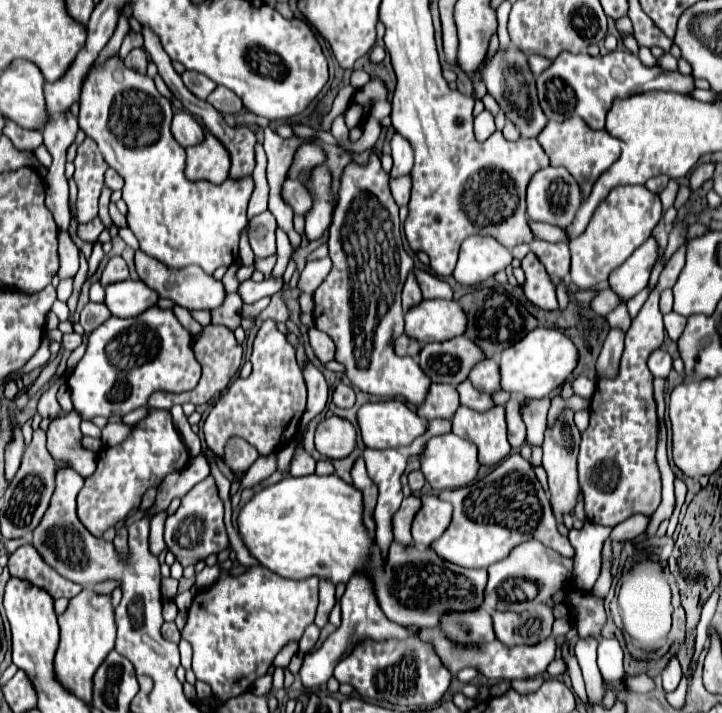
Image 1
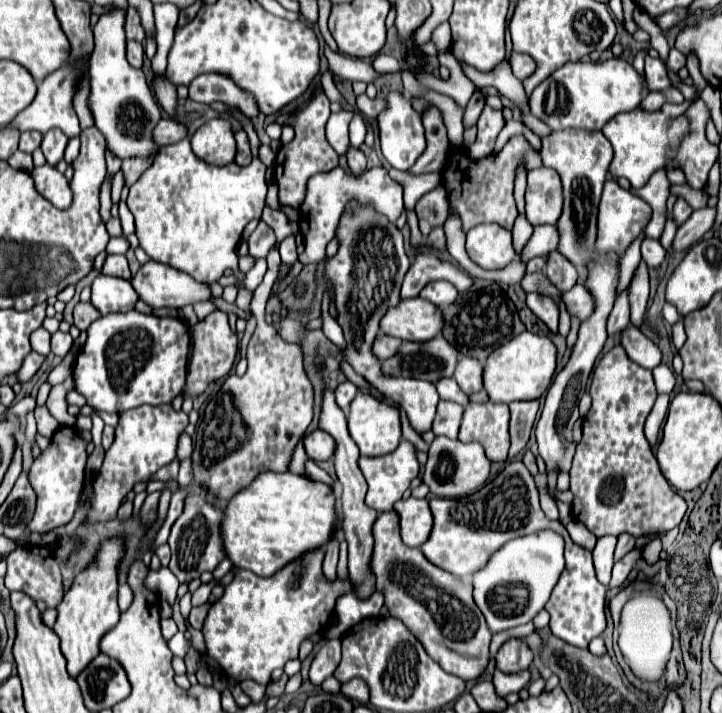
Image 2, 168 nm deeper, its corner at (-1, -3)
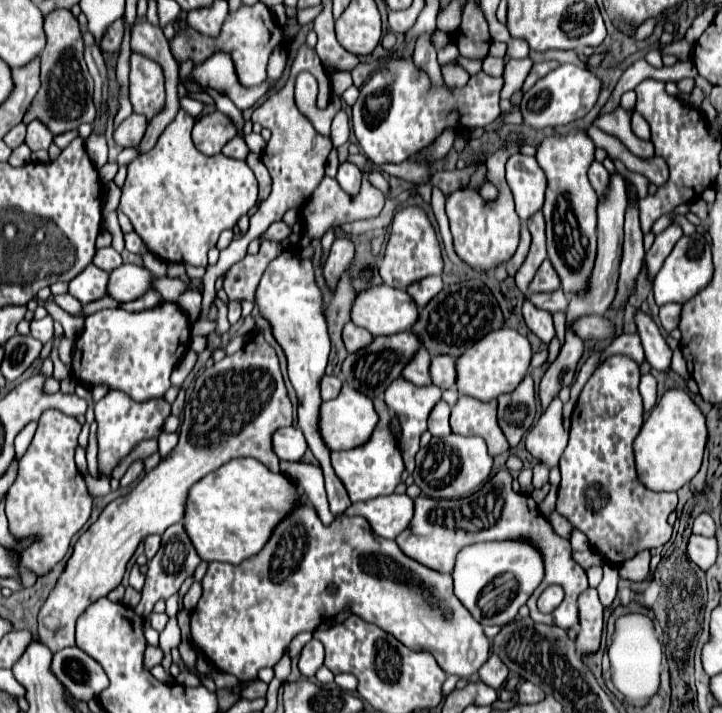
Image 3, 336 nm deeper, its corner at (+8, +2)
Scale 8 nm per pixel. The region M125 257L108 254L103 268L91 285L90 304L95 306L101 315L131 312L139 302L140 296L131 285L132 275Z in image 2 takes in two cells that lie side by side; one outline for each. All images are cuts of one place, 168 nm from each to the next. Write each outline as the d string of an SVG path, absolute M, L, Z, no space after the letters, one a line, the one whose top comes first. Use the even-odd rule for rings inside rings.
M108 254L105 258L105 264L100 273L106 276L113 276L116 278L124 278L125 280L132 279L128 260L125 255L111 255Z
M98 273L96 277L91 285L90 304L95 306L101 315L125 314L135 309L140 296L136 294L130 280L106 276L102 273Z

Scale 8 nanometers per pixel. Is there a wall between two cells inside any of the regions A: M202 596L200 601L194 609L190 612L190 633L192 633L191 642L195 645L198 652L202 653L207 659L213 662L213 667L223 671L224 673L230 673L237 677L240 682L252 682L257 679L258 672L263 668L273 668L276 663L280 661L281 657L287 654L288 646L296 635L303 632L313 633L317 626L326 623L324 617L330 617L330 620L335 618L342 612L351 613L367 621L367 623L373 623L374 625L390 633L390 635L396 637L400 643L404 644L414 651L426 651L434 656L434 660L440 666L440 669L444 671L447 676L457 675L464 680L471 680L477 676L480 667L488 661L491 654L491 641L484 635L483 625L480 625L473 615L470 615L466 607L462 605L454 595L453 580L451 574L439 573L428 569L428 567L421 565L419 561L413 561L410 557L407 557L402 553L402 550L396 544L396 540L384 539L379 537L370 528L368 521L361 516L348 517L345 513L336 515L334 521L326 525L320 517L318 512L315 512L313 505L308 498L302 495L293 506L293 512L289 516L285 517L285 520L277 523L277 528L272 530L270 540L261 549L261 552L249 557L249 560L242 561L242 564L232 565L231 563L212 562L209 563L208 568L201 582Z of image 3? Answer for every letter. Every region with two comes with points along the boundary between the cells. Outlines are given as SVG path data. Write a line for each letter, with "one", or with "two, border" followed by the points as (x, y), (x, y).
A: one

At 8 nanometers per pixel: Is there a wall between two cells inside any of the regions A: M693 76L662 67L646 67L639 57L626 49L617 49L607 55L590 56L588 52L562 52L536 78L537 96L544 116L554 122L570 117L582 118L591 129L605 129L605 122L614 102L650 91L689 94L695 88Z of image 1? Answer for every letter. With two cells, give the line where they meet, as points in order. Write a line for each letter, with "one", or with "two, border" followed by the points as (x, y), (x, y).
A: one

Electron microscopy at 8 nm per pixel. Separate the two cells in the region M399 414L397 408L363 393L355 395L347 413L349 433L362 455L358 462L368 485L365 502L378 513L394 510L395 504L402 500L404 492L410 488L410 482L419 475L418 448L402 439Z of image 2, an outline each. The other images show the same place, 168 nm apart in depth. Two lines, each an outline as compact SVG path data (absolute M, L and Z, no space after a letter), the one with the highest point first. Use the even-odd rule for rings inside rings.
M358 393L348 409L347 424L351 438L363 456L384 456L394 451L403 440L401 437L401 416L397 408L379 401L371 395Z
M405 439L390 454L375 457L362 455L359 458L359 468L368 485L365 502L369 508L378 513L394 510L395 504L402 500L404 492L410 488L410 482L419 475L420 464L417 462L417 450L415 444Z

